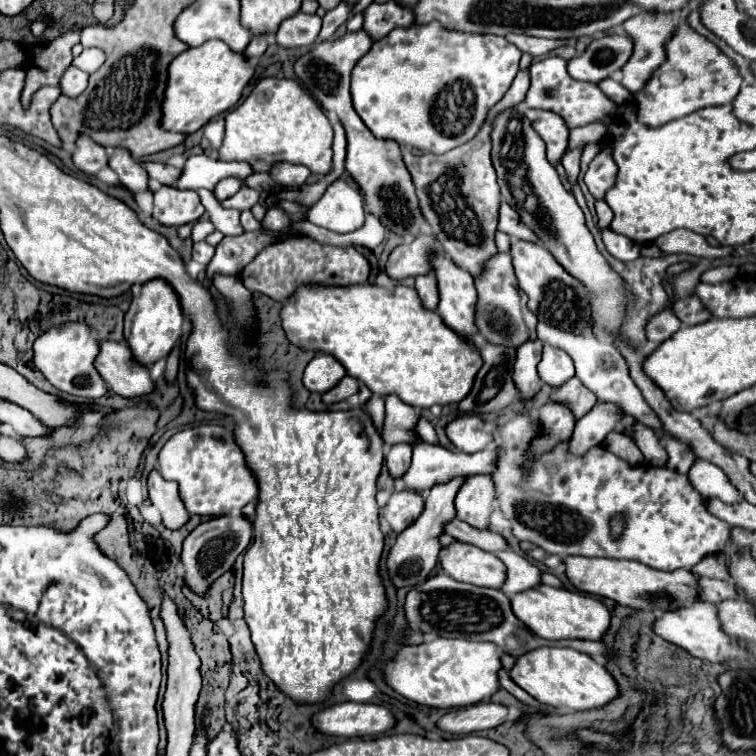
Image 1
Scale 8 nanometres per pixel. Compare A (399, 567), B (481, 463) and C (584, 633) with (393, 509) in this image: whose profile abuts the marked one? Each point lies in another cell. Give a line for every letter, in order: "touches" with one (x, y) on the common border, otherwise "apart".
A: touches (416, 518)
B: touches (414, 491)
C: apart

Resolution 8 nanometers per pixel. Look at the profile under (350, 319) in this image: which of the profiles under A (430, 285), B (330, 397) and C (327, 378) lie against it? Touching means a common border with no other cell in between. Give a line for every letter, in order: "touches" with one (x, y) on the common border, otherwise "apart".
A: touches (421, 301)
B: touches (353, 377)
C: touches (336, 359)

